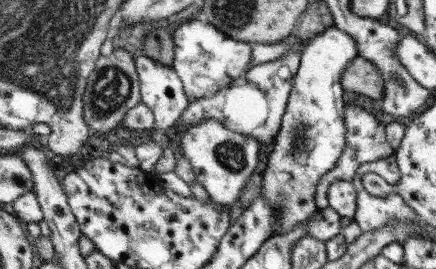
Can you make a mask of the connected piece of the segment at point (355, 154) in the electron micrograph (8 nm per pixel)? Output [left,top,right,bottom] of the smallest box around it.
[315,105,395,208]

